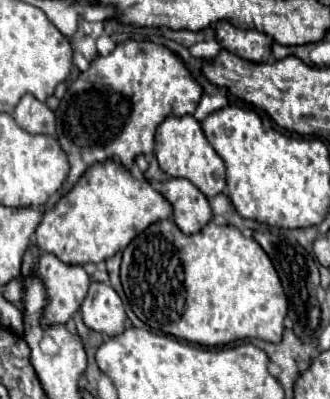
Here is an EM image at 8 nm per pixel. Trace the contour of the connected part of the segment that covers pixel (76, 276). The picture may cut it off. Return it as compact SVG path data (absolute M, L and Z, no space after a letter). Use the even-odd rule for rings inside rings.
M41 254L37 274L47 288L47 308L43 310L43 324L63 324L81 306L87 296L91 278L79 264L65 264L55 254Z

